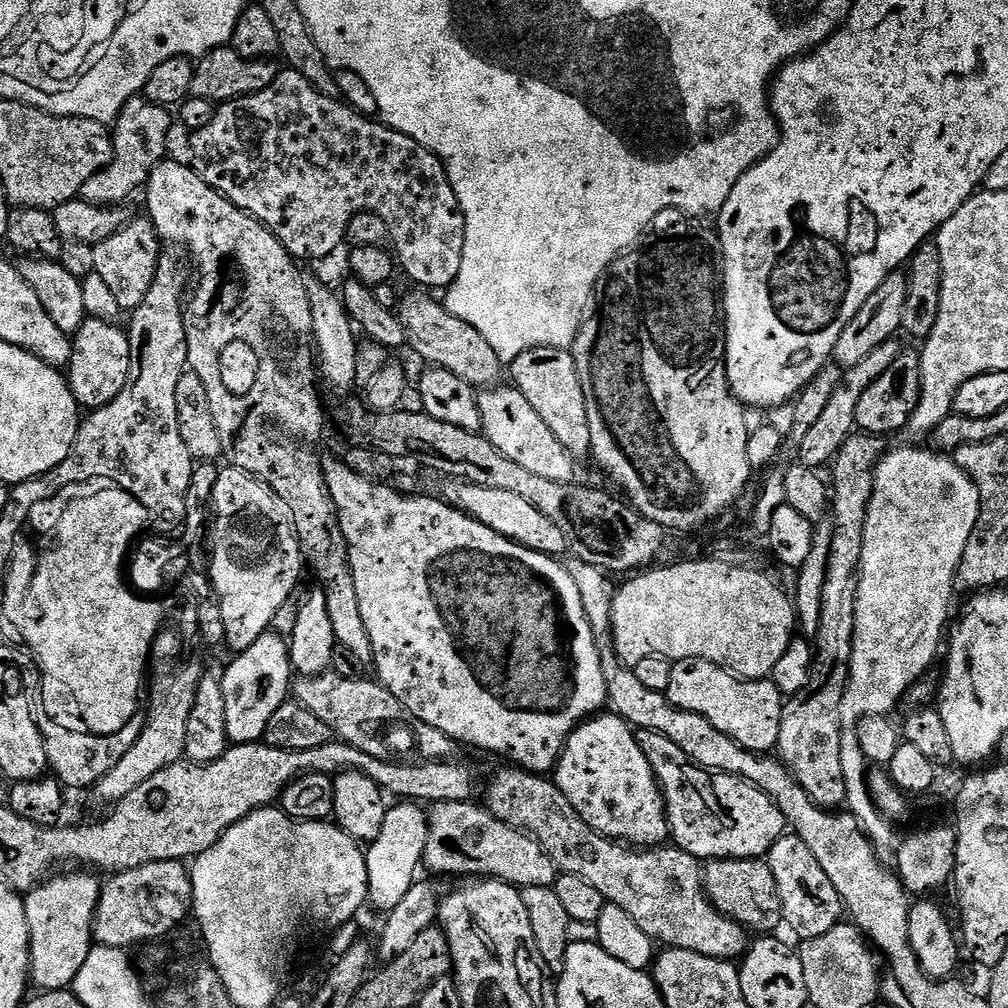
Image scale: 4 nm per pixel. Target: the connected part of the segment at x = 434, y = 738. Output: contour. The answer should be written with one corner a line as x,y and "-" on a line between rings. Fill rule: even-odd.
332,670
323,676
300,678
294,684
294,700
310,710
310,714
322,718
322,722
326,722
326,726
330,726
333,734
343,743
379,760
389,759
390,754
400,758
423,757
425,761
455,757
452,756
458,751
455,740
442,734
442,730
434,730
434,726
426,726
426,722
414,718
414,714
407,712
398,698
384,689
383,684
368,679
351,680
337,676

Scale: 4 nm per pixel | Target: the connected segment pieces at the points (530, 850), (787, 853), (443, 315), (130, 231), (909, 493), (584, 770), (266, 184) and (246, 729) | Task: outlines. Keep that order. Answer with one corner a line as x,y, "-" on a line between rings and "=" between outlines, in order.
459,800
433,804
428,817
428,837
422,861
432,872
449,872
464,878
495,878
514,884
517,888
555,885
558,869
556,863
533,836
519,832
506,822
494,818
488,809
476,802
=
795,834
781,836
768,851
766,863
774,874
774,882
778,882
778,894
784,911
783,923
789,924
800,935
801,941
818,938
826,934
826,930
841,923
842,905
838,890
834,890
834,882
826,878
826,870
818,866
818,858
814,858
806,842
802,842
=
412,290
408,297
401,299
398,304
398,319
404,328
404,338
407,347
413,348
422,359
428,360
429,365
450,370
462,382
466,382
474,390
491,388
497,383
500,376
502,362
498,354
494,354
494,349
490,347
490,342
474,330
462,318
450,314
450,310
445,308
439,299
435,300
435,295
424,290
=
132,218
108,240
95,245
94,266
96,272
102,274
106,286
110,286
114,298
118,298
120,309
134,310
140,305
142,298
146,298
146,293
154,282
154,274
160,265
161,255
162,241
157,236
152,221
147,218
=
896,448
885,451
880,458
880,463
876,465
876,475
872,478
872,497
868,503
868,513
864,519
864,541
862,542
862,550
860,551
860,567
858,569
858,579
856,580
856,605
854,606
854,614
856,621
854,622
854,638
852,639
852,657
850,658
850,666
848,667
848,685
844,691
842,698
842,706
840,707
840,723
843,731
840,733
842,738
842,778
846,778
846,808
852,813
852,816
862,826
862,830
868,835
872,842
872,847
877,853
891,853
894,845
897,843
898,836
892,833
893,821
884,816
879,811
872,796
868,790
868,777
870,773
870,763
864,757
862,746
856,737
856,725
864,717
885,716
892,714
899,700
903,701
908,695
908,689
925,675
924,672
936,660
936,651
941,651
942,637
946,632
948,620
948,607
952,604
952,596
954,597
954,589
956,587
956,571
962,562
962,554
966,554
966,542
970,542
970,534
974,534
974,526
980,517
980,495
976,489
976,483
971,476
959,468
955,459
951,455
945,454
940,450
928,448
=
597,714
577,726
564,743
564,750
554,769
558,790
566,794
570,806
598,834
609,840
623,842
641,850
663,845
669,839
668,809
664,807
664,794
656,780
656,771
650,766
646,754
636,741
636,732
623,718
615,714
=
281,70
274,78
266,90
258,90
258,94
240,96
237,100
228,100
217,107
214,118
210,118
210,126
202,126
191,133
192,136
192,160
190,166
201,178
207,182
214,190
218,190
234,206
238,206
244,212
249,212
251,216
265,224
267,228
280,239
282,246
297,261
303,260
324,260
336,247
345,243
348,227
352,219
360,212
373,212
386,222
391,247
394,249
395,259
399,267
404,268
404,272
413,280
413,285
424,290
436,290
432,288
447,288
458,278
458,270
462,270
462,250
464,249
464,215
460,209
458,198
448,181
448,175
444,169
444,164
430,150
426,150
414,138
402,134
398,130
388,127
383,122
360,113
348,107
339,99
322,94
302,74
291,70
=
271,630
263,632
254,646
235,657
236,661
219,677
222,698
226,698
226,734
232,744
263,741
270,717
289,699
294,669
288,659
289,641

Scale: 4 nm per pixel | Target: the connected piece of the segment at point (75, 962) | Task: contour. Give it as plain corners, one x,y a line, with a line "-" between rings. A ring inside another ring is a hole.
64,870
61,872
64,872
61,876
59,874
49,876
44,883
37,884
24,896
26,922
30,930
30,960
28,961
30,980
35,987
37,984
37,989
46,992
62,992
71,989
78,970
82,970
82,962
86,962
94,946
92,923
96,917
96,907
100,901
102,887
101,877
91,871

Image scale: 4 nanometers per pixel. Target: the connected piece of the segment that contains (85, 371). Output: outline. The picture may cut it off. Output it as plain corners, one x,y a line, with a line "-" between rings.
85,319
83,326
71,337
72,360
66,365
66,379
72,385
72,393
81,409
101,408
126,386
130,374
130,342
127,331
111,320

